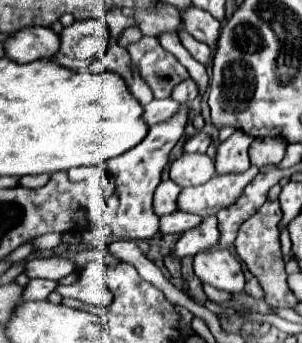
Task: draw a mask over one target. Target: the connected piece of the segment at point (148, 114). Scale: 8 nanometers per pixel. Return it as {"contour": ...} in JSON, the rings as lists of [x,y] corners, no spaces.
{"contour":[[[162,99],[162,101],[152,101],[144,107],[144,121],[146,125],[154,125],[154,123],[162,123],[168,121],[172,115],[176,115],[176,111],[180,109],[180,103],[176,103],[174,99]]]}

